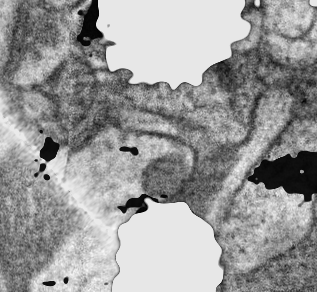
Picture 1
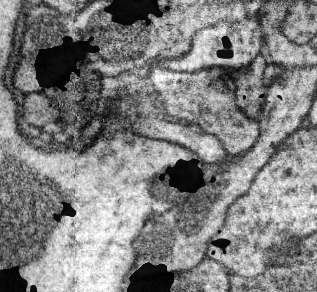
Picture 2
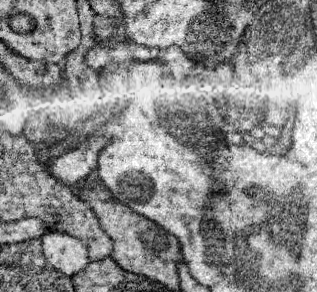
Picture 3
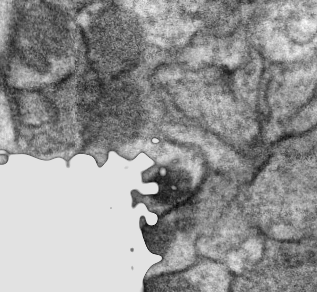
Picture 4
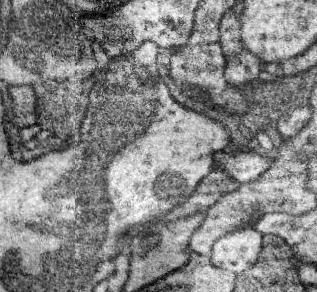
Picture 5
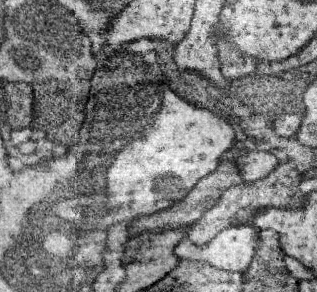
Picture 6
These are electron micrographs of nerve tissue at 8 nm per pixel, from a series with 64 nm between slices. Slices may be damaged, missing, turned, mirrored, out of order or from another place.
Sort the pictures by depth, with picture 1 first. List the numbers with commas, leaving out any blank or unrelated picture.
1, 2, 4, 3, 5, 6

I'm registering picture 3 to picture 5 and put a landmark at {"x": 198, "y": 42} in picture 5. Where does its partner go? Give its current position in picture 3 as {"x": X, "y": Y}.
{"x": 128, "y": 42}

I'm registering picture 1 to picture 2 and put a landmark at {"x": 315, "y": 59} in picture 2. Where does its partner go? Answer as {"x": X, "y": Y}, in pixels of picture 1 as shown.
{"x": 309, "y": 52}

